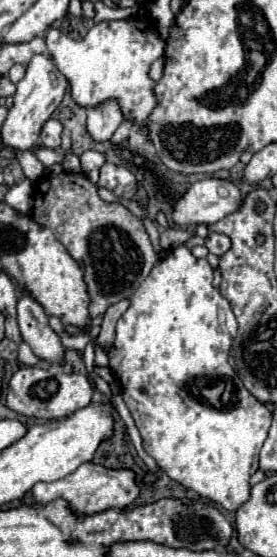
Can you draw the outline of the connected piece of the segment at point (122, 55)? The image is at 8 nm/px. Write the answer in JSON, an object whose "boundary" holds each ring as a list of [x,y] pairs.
{"boundary":[[[135,19],[101,21],[85,35],[83,41],[73,41],[59,29],[47,29],[45,41],[55,65],[69,79],[75,103],[95,107],[107,99],[115,99],[119,101],[123,115],[139,123],[141,133],[147,135],[145,121],[149,111],[157,105],[153,97],[155,81],[147,73],[151,63],[163,57],[165,51],[165,41],[159,37],[157,29],[153,29],[153,23],[139,19],[137,27]]]}

